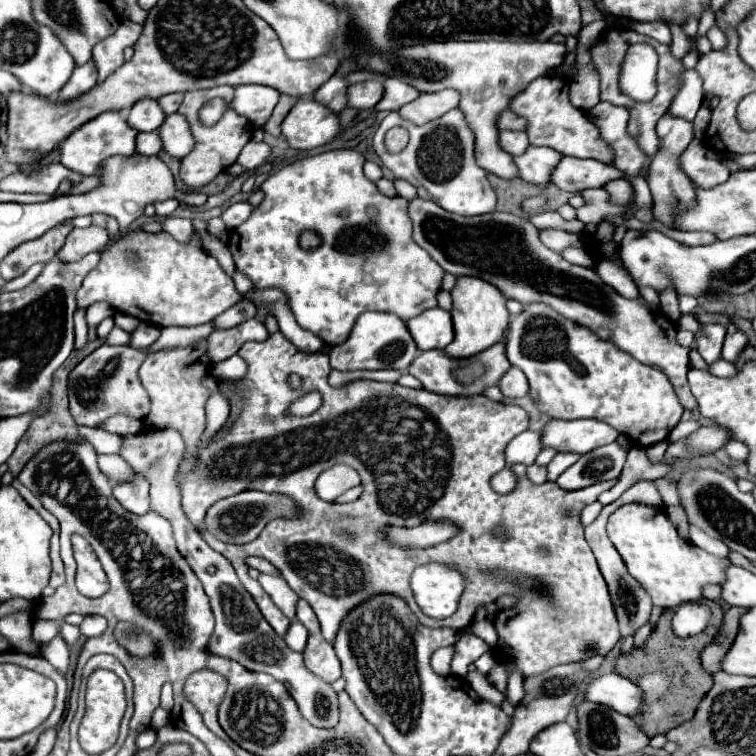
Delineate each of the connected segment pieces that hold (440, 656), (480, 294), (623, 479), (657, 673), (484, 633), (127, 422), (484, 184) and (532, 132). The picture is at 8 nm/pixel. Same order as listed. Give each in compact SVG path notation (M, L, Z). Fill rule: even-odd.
M442 647L432 655L432 669L440 675L450 675L450 663L454 657L454 647Z
M458 277L456 287L452 289L452 301L450 313L454 321L454 341L444 349L444 353L454 359L466 359L490 349L504 339L508 325L506 297L488 281L480 281L478 277Z
M634 445L628 453L628 459L626 459L626 465L616 481L616 485L608 491L604 491L598 501L602 505L608 505L612 501L616 501L628 487L632 487L634 483L638 483L640 479L648 479L648 481L654 481L654 479L660 479L664 477L666 473L670 471L670 465L666 463L650 463L648 457L646 457L646 451L644 447L640 445Z
M714 601L710 603L710 609L712 609L710 625L702 633L686 637L686 639L680 639L674 635L670 627L672 611L666 609L658 625L650 633L648 641L642 647L630 649L628 653L620 653L616 659L616 673L624 675L626 679L630 679L634 685L642 689L642 711L636 713L632 719L648 737L666 733L668 729L674 729L676 725L692 719L698 703L712 687L712 675L704 671L700 665L700 651L718 633L724 611Z
M486 619L484 621L474 621L472 623L472 631L474 631L474 635L482 637L490 647L498 645L498 633L496 633L494 625L490 625Z
M114 415L102 425L102 429L116 433L116 435L130 435L130 433L138 433L142 429L142 421L132 419L128 415Z
M458 107L434 121L428 121L426 125L414 125L402 119L398 111L392 111L380 123L374 135L374 151L384 167L388 167L398 179L412 183L422 199L428 197L430 201L436 201L442 209L460 215L484 215L496 209L496 193L490 187L490 181L486 179L486 171L476 163L474 143L474 131L466 123L466 117ZM396 125L408 129L410 143L404 151L392 155L384 147L384 133Z
M544 75L534 79L522 93L512 97L510 109L528 121L526 135L530 145L552 147L562 155L570 157L590 157L602 163L610 163L612 149L600 139L596 125L588 119L582 109L576 109L569 99L569 84L565 78Z

